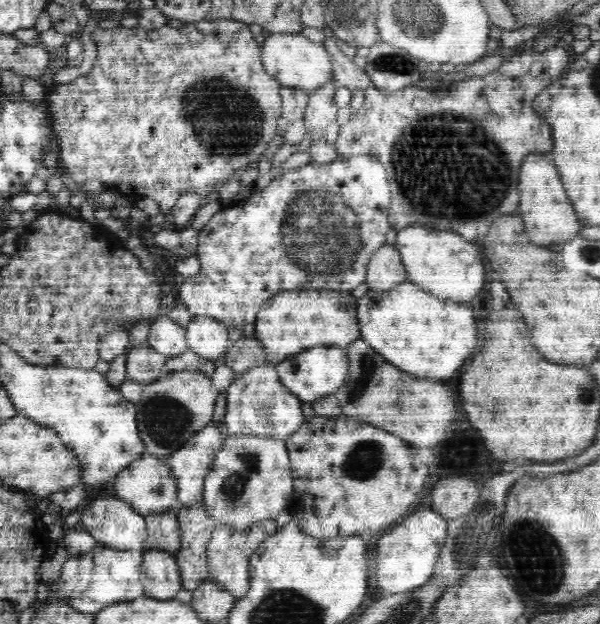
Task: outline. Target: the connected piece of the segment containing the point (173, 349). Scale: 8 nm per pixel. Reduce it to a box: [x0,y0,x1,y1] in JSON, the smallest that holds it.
[147,316,189,358]

